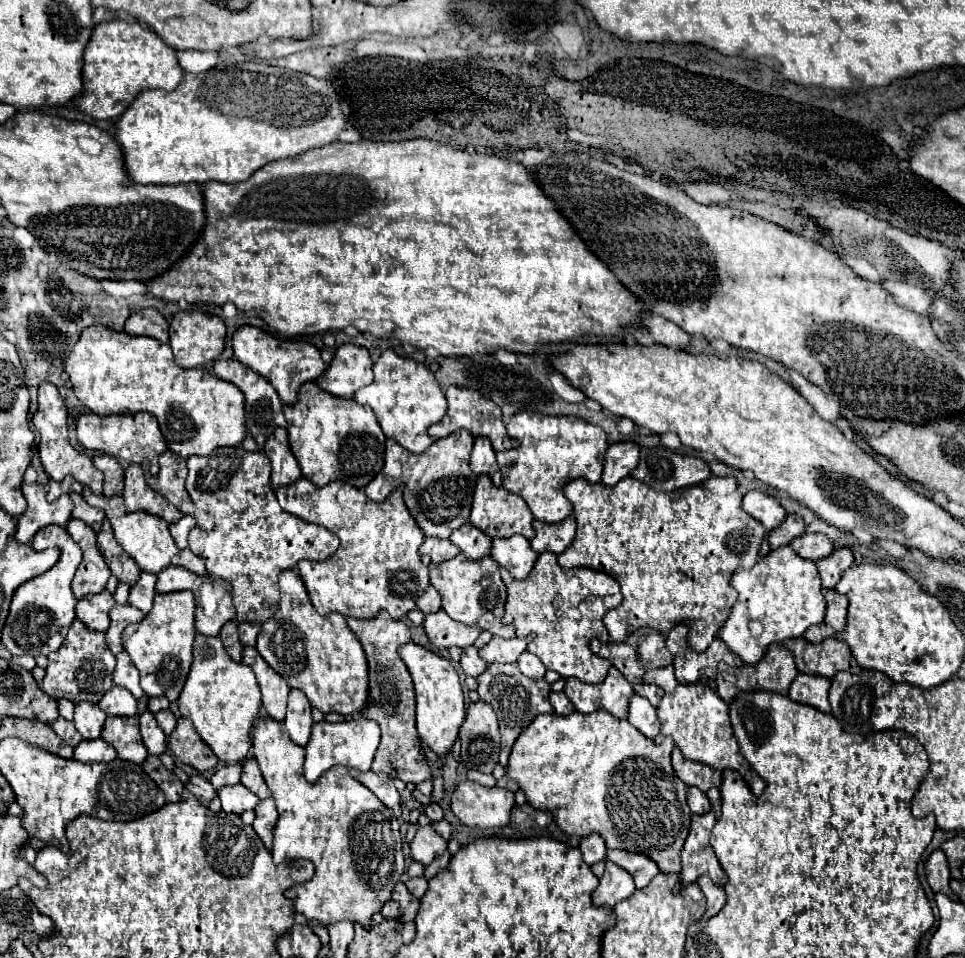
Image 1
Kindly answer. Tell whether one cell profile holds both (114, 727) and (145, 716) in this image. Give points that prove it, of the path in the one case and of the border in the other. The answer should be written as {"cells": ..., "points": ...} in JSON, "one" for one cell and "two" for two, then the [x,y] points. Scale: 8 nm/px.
{"cells":"two","points":[[138,716],[140,722],[140,733],[143,742],[147,747],[148,755]]}

